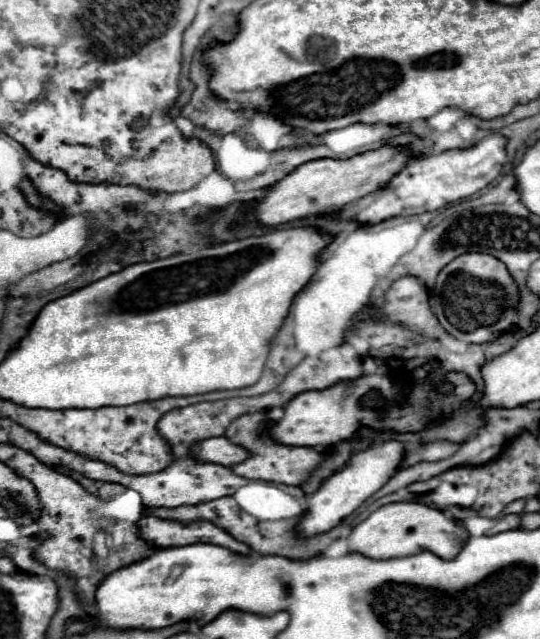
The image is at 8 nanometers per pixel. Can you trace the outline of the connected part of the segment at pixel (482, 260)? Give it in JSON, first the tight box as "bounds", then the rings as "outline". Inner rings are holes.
{"bounds":[431,253,519,343],"outline":[[[465,253],[453,259],[437,277],[431,295],[431,309],[441,327],[467,343],[491,343],[495,333],[515,327],[519,305],[519,285],[505,263],[487,253]]]}

